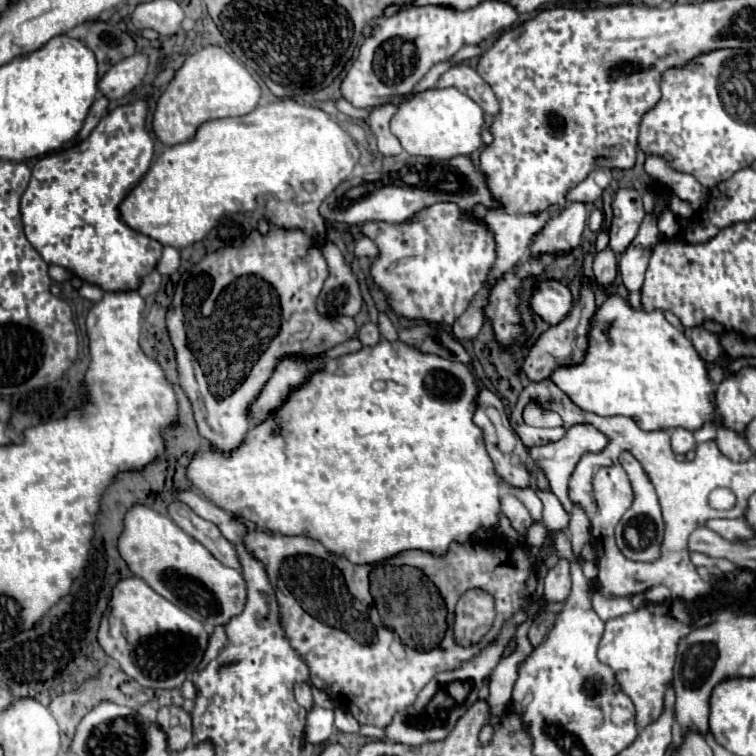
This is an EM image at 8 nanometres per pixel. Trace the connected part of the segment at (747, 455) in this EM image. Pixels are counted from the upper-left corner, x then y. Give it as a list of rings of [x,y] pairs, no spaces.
[[[718,416],[718,436],[716,436],[716,444],[720,448],[720,452],[730,458],[732,462],[746,462],[754,456],[752,448],[748,446],[748,442],[744,438],[740,438],[738,434],[734,434],[732,430],[724,428],[720,424],[720,416]]]

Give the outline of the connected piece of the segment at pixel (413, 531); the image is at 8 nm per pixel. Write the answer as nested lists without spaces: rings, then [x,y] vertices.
[[[380,340],[374,348],[362,348],[354,354],[340,356],[336,360],[328,360],[326,368],[316,372],[304,386],[294,390],[284,406],[276,412],[276,422],[268,418],[260,426],[252,428],[246,442],[234,450],[230,456],[220,452],[196,454],[188,466],[188,480],[196,486],[204,496],[222,510],[230,510],[232,514],[254,522],[262,530],[278,532],[284,536],[308,536],[324,544],[326,550],[334,554],[346,556],[352,564],[374,564],[388,560],[404,550],[424,550],[434,556],[444,556],[452,542],[464,544],[476,530],[494,530],[500,524],[500,478],[494,472],[494,464],[484,446],[484,432],[474,424],[474,412],[478,408],[480,382],[474,376],[472,368],[440,358],[436,354],[426,354],[414,346],[408,346],[400,340],[388,342]]]

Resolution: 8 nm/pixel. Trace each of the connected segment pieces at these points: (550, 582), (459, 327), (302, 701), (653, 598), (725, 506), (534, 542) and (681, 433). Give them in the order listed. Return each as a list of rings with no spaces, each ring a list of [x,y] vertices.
[[[558,558],[556,566],[548,570],[544,582],[544,600],[546,602],[564,602],[570,594],[570,562]]]
[[[478,294],[472,300],[472,306],[454,322],[452,334],[456,340],[472,340],[480,332],[484,324],[484,314],[482,314],[484,302],[486,302],[486,294]]]
[[[300,684],[300,686],[296,686],[294,694],[296,694],[296,702],[298,702],[302,708],[306,708],[308,712],[314,708],[314,700],[312,700],[312,692],[310,692],[310,684]]]
[[[652,586],[646,590],[644,596],[648,602],[662,602],[662,600],[666,600],[666,592],[668,592],[666,586]]]
[[[716,488],[716,490],[712,490],[712,494],[708,498],[710,506],[716,508],[716,510],[730,510],[730,508],[734,508],[734,504],[736,504],[734,500],[736,500],[736,496],[728,488]]]
[[[532,524],[528,534],[526,534],[526,542],[530,546],[536,546],[536,548],[542,548],[544,542],[548,540],[548,530],[544,530],[542,524]]]
[[[674,428],[672,430],[672,450],[674,454],[686,454],[688,450],[694,450],[696,440],[690,430],[684,428]]]

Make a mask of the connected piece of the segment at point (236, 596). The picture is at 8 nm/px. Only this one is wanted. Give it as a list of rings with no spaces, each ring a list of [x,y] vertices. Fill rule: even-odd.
[[[134,506],[128,510],[124,518],[124,534],[120,536],[120,556],[136,576],[152,586],[152,590],[204,624],[226,624],[244,610],[246,584],[242,574],[224,566],[176,522],[152,508]]]

